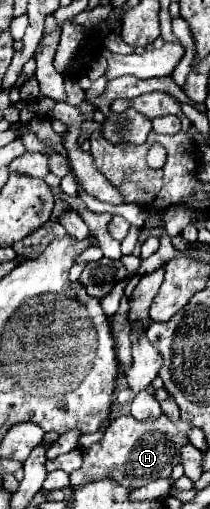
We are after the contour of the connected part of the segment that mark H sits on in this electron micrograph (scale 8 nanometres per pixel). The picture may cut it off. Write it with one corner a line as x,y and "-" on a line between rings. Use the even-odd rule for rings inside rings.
162,413
158,419
146,421
134,421
130,415
118,417
104,431
98,447
94,443
92,447
84,449
84,463
78,471
70,475
70,483
72,487
78,487
104,477
112,477
126,487
142,487
160,477
170,477
172,467
180,461
180,449
190,443
190,429
192,423
186,423
184,419
172,421
166,413

